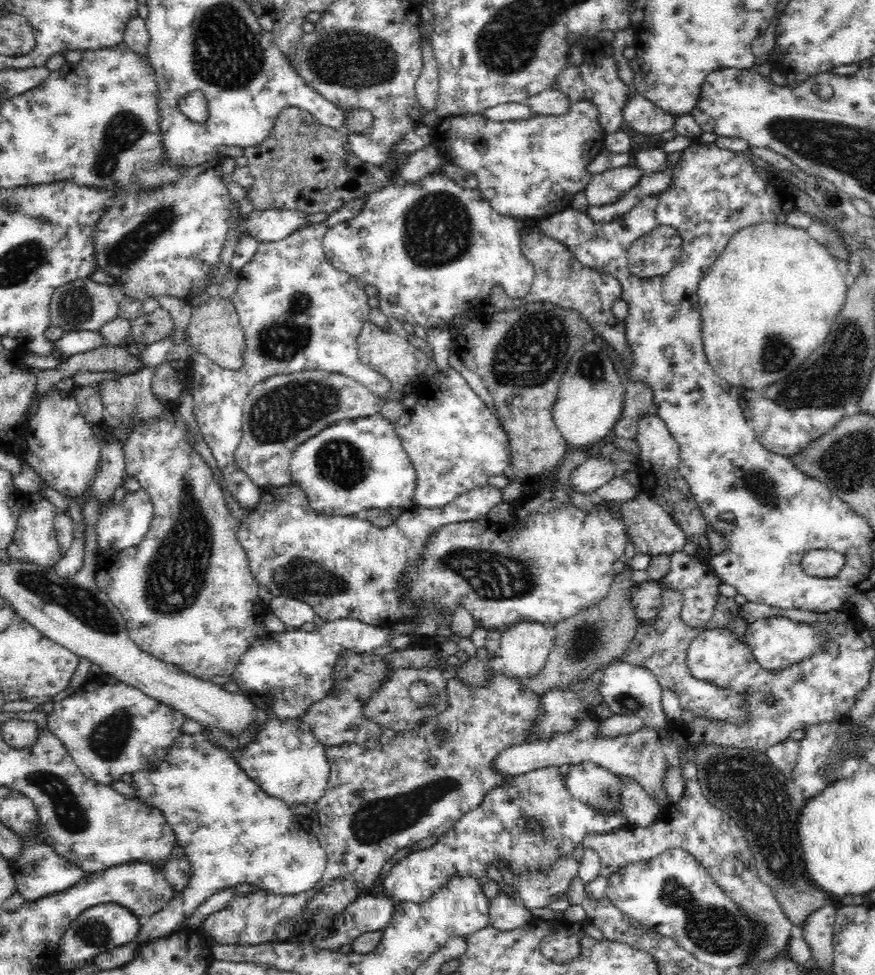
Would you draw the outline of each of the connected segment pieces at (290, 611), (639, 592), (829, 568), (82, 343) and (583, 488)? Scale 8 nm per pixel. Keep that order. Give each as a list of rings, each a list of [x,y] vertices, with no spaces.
[[[274,596],[267,610],[284,622],[287,630],[300,629],[307,622],[313,622],[315,617],[314,609],[307,602],[287,596]]]
[[[659,581],[636,584],[630,591],[630,602],[638,622],[654,625],[659,620],[658,608],[662,608],[662,587]]]
[[[810,550],[801,560],[804,572],[818,579],[834,578],[846,564],[846,557],[833,550]]]
[[[100,330],[65,332],[62,338],[53,342],[56,356],[63,360],[102,346],[103,338],[99,332]]]
[[[589,457],[570,472],[570,490],[580,494],[592,494],[598,487],[604,486],[616,473],[615,464],[610,457]]]

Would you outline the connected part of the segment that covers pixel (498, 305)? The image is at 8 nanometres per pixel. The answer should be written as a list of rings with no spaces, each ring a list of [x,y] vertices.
[[[534,224],[524,229],[521,241],[522,254],[534,267],[535,278],[532,287],[526,296],[519,299],[509,297],[506,292],[498,294],[498,288],[494,288],[489,292],[490,304],[498,312],[512,310],[532,302],[552,303],[562,308],[578,311],[590,323],[590,327],[594,327],[594,334],[606,340],[614,352],[620,354],[627,367],[633,356],[630,354],[626,340],[624,319],[614,317],[610,311],[612,304],[622,296],[622,285],[618,283],[618,279],[610,274],[598,272],[598,268],[584,266],[578,262],[573,252],[565,247],[565,244],[546,236],[546,233]]]

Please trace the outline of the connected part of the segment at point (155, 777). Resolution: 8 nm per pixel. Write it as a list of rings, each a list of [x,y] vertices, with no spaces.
[[[204,731],[193,735],[183,733],[174,741],[173,747],[158,766],[134,772],[132,778],[131,785],[136,791],[136,797],[162,812],[170,828],[174,830],[177,842],[183,846],[190,865],[186,888],[162,910],[140,918],[135,939],[141,944],[187,929],[182,925],[186,918],[194,914],[194,910],[204,904],[206,899],[222,889],[230,889],[236,884],[254,884],[256,889],[272,894],[296,895],[314,888],[322,878],[327,865],[327,854],[310,828],[306,831],[302,817],[296,816],[283,800],[268,796],[238,767],[228,751],[209,742]]]

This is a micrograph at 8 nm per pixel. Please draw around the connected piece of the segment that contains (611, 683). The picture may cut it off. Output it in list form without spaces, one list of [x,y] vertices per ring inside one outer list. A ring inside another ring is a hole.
[[[624,662],[610,664],[602,673],[598,689],[603,702],[608,704],[613,715],[636,715],[645,720],[645,725],[653,728],[662,728],[667,722],[661,703],[663,689],[654,677],[654,673],[648,668]]]

